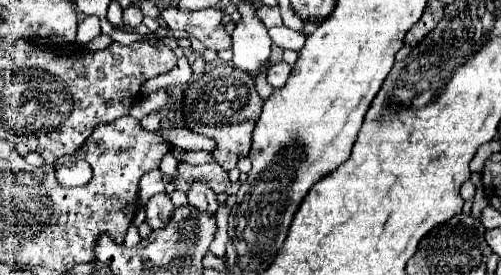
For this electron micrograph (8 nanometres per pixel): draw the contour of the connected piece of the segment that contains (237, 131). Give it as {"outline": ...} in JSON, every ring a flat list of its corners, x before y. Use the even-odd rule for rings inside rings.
{"outline":[[221,65,213,67,207,73,203,73,195,83,189,85,185,91,185,123,195,133,207,135,217,141,217,149,213,151,217,163,231,171,237,165,237,157,243,153,249,153,251,147,251,133,259,119,263,99,255,91,255,81,247,77,241,69,235,69,233,65]]}

